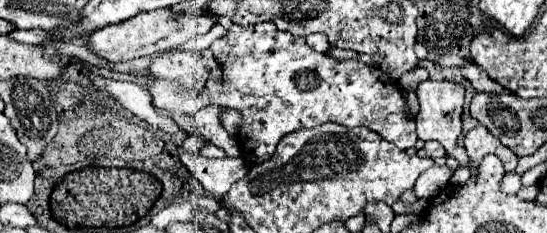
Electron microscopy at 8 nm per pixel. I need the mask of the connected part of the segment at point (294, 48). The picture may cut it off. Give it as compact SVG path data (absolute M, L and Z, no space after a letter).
M261 22L261 24L253 24L249 26L227 24L227 32L225 32L225 36L217 38L217 40L215 40L215 42L213 42L205 52L203 52L203 60L205 60L205 68L207 68L207 72L209 72L209 78L207 78L207 86L205 86L203 92L197 94L197 96L195 96L195 92L187 92L187 90L183 90L175 80L155 78L149 70L137 70L135 76L151 80L151 88L149 88L149 92L151 92L151 98L153 98L153 106L159 108L159 110L167 110L167 112L177 112L177 114L195 116L199 110L211 106L211 102L215 102L215 100L221 100L221 102L223 102L223 108L221 108L219 120L221 120L222 115L225 114L227 110L235 110L235 112L241 116L241 126L239 126L239 130L237 130L237 142L241 144L241 154L245 156L245 160L249 160L249 162L253 162L253 164L261 164L263 160L269 160L271 154L275 152L279 140L285 138L287 134L297 132L297 130L301 130L301 128L317 128L317 126L327 124L327 122L335 122L335 124L341 124L341 126L347 126L347 128L353 128L353 126L365 126L365 128L377 132L377 134L379 134L381 138L385 138L387 142L393 142L397 148L403 148L403 150L413 148L415 142L417 142L415 124L405 116L405 100L399 96L399 86L397 86L391 78L387 78L387 74L385 74L381 68L367 66L367 64L363 64L361 60L341 60L341 62L337 62L335 58L331 58L331 56L327 56L327 54L319 54L319 52L315 52L313 48L309 48L307 42L305 42L305 38L293 36L293 34L289 34L289 32L281 32L281 30L277 30L277 26L275 26L273 22Z

